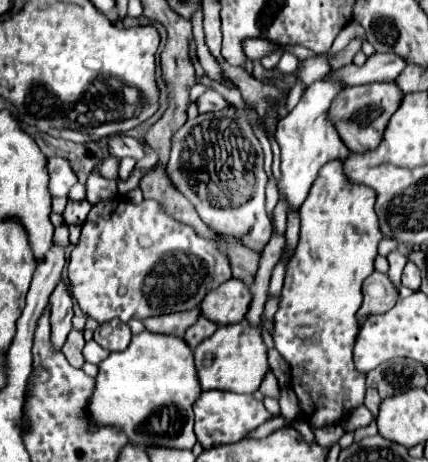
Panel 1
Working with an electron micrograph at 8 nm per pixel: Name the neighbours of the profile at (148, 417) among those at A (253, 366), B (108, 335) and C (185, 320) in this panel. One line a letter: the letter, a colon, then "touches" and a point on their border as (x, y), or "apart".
A: touches (197, 371)
B: touches (123, 349)
C: touches (163, 333)

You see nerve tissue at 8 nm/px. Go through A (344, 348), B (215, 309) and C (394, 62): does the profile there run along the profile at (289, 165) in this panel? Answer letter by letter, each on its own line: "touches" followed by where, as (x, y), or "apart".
A: touches (317, 177)
B: apart
C: touches (341, 81)

